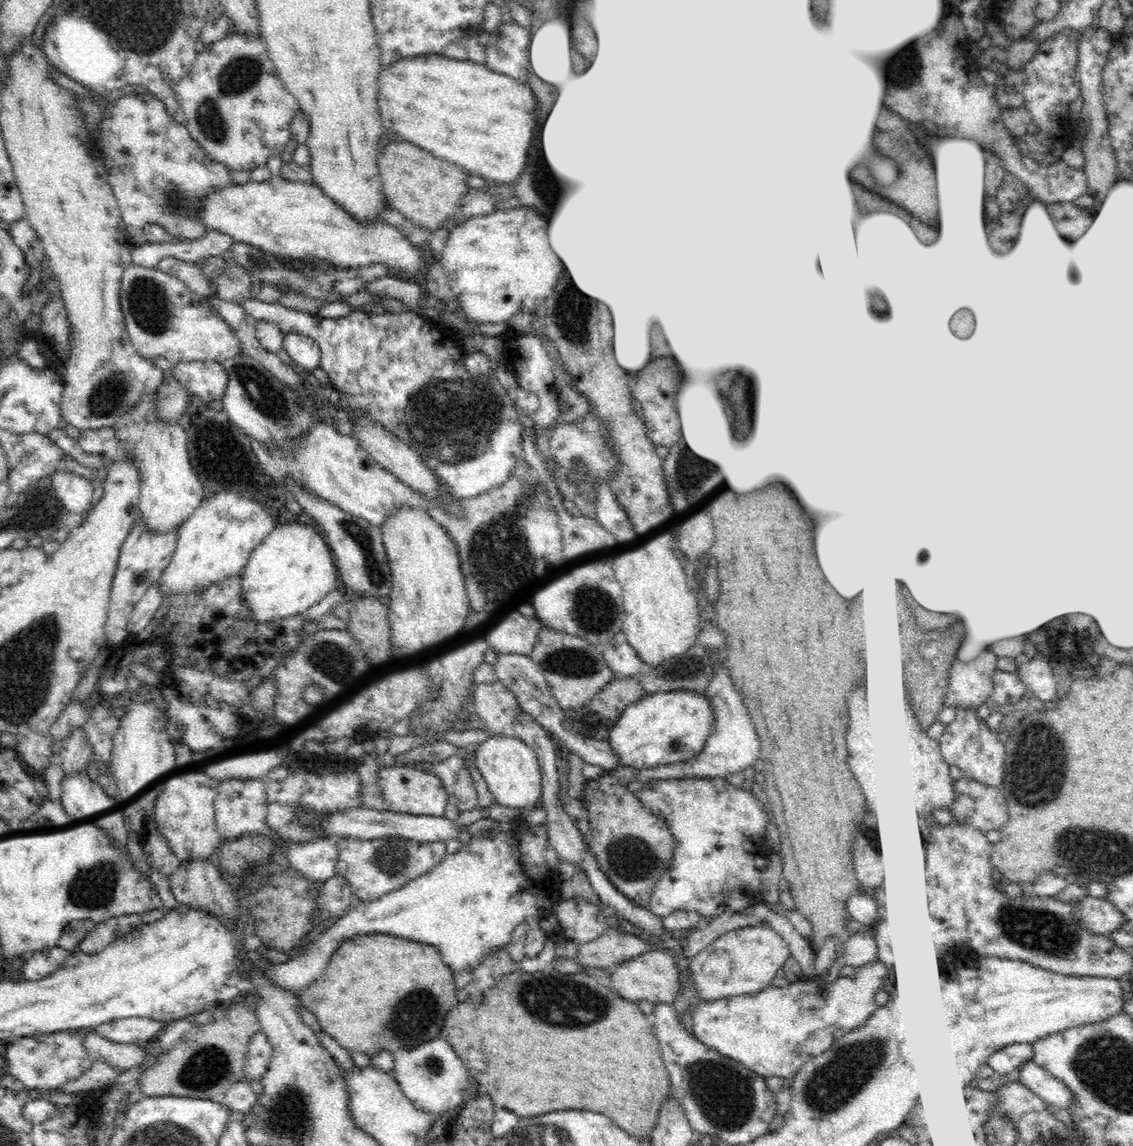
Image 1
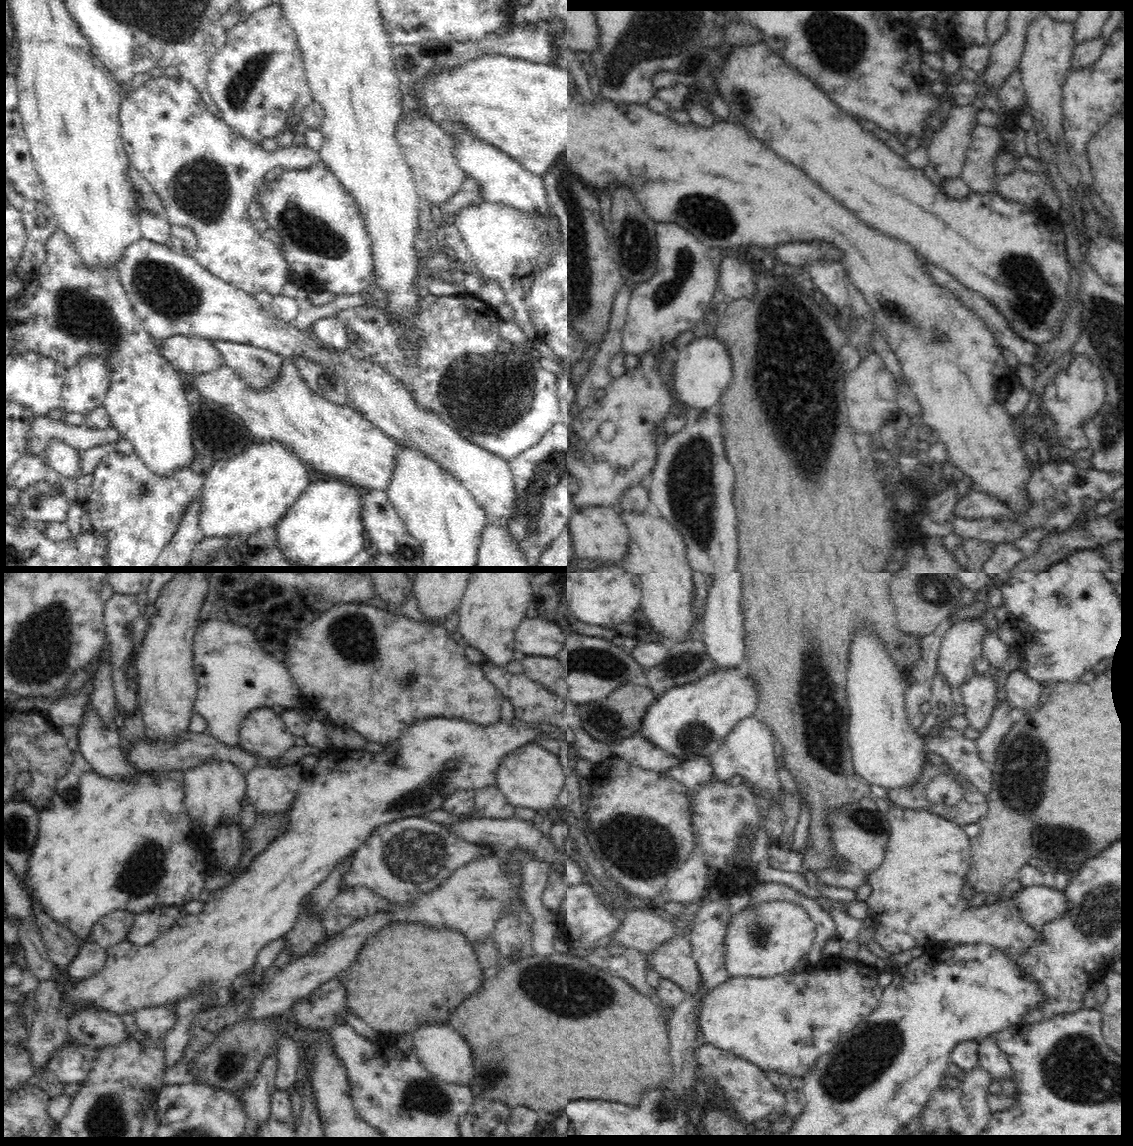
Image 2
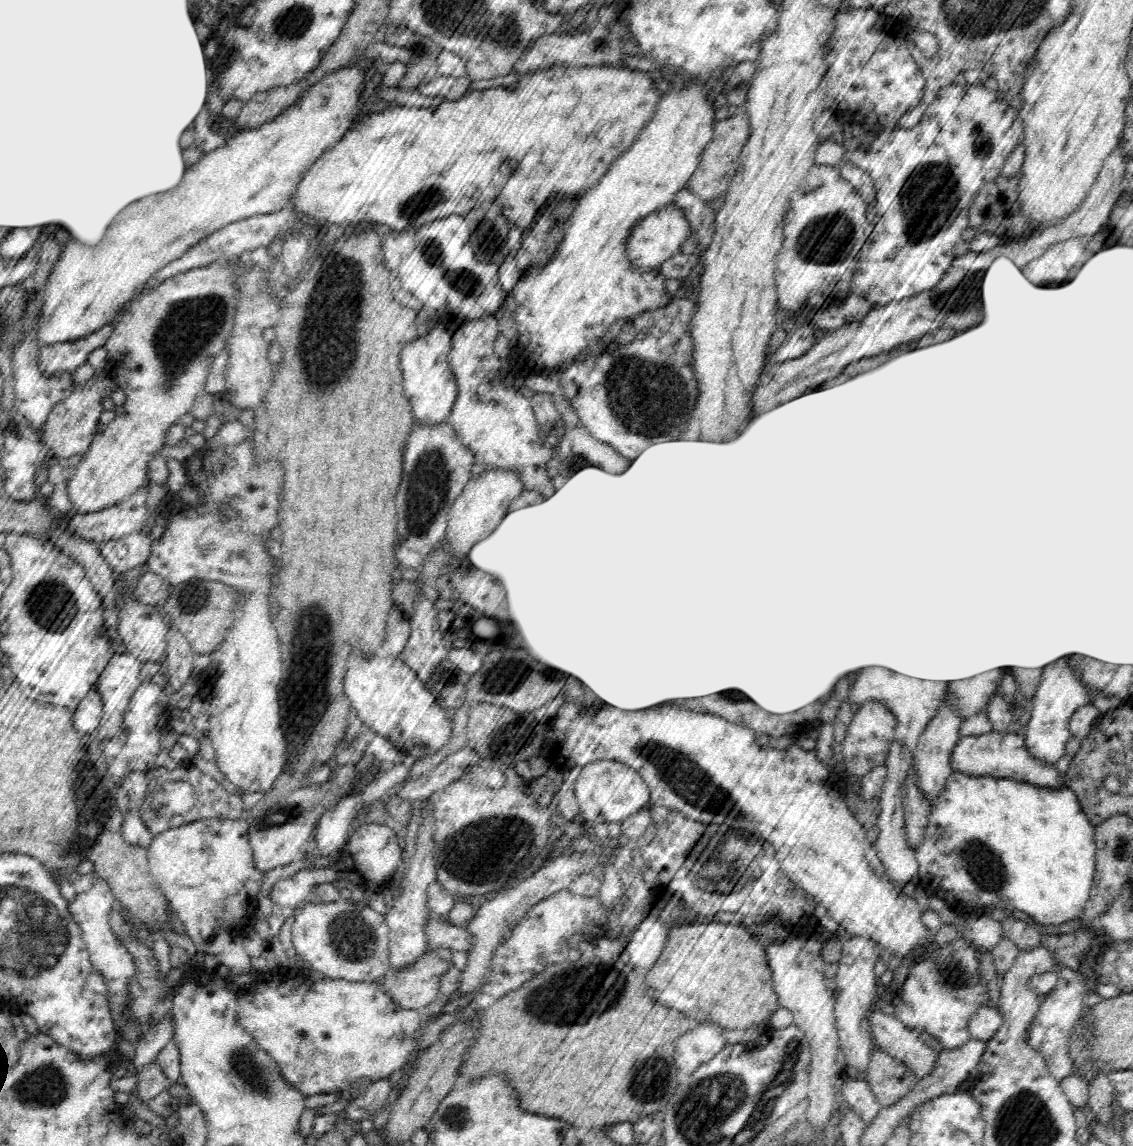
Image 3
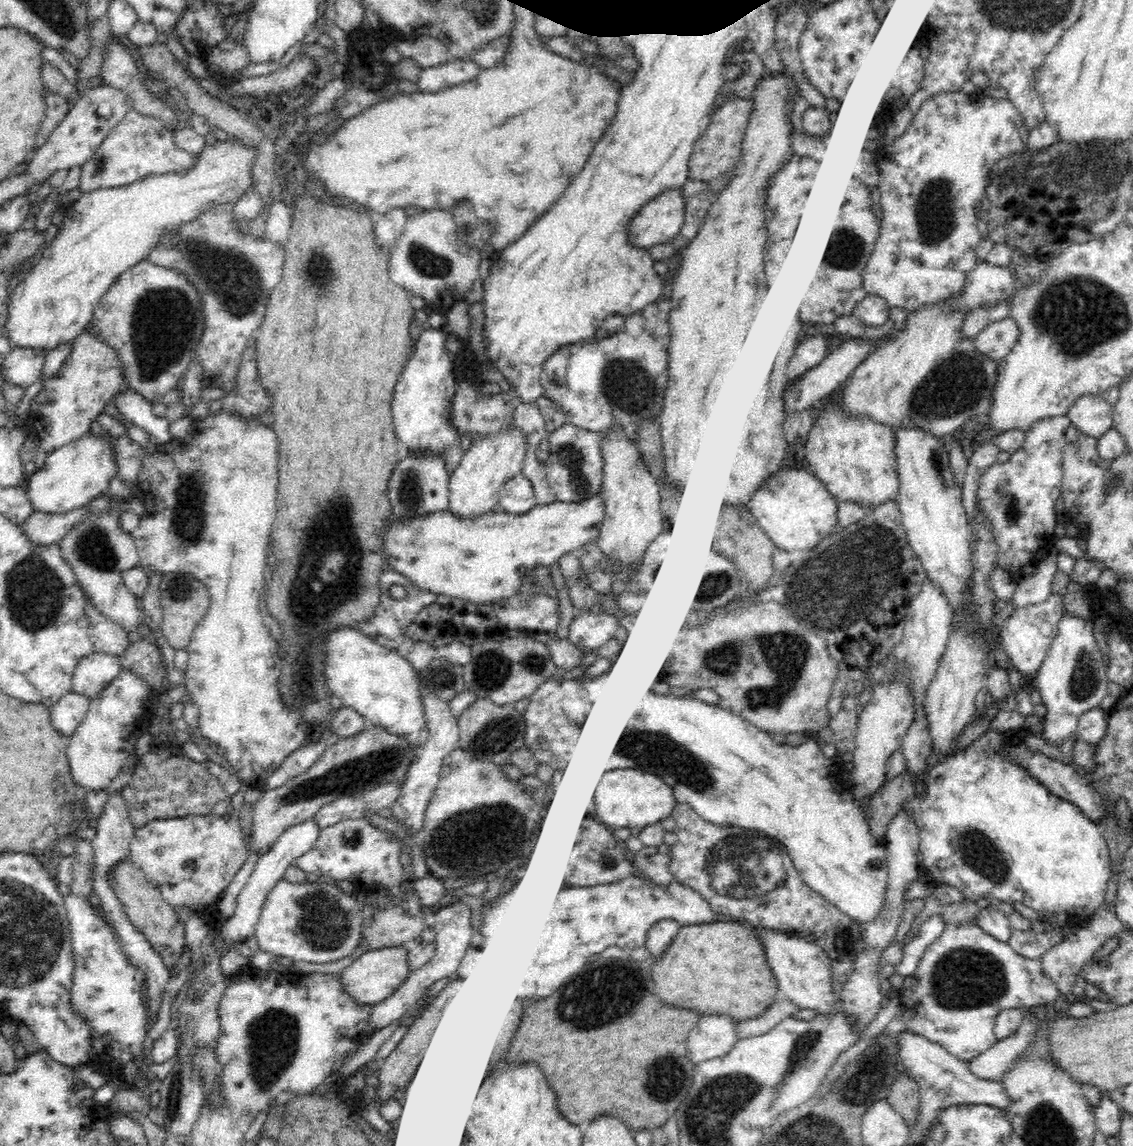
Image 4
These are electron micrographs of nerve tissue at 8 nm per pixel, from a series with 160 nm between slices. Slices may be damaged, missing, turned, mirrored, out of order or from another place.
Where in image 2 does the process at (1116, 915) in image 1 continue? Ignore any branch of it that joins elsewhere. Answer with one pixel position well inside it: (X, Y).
(1040, 904)

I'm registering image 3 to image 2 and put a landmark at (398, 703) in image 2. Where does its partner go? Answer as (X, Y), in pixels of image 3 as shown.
(737, 713)

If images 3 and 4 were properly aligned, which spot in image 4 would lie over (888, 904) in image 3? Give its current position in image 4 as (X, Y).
(900, 909)

